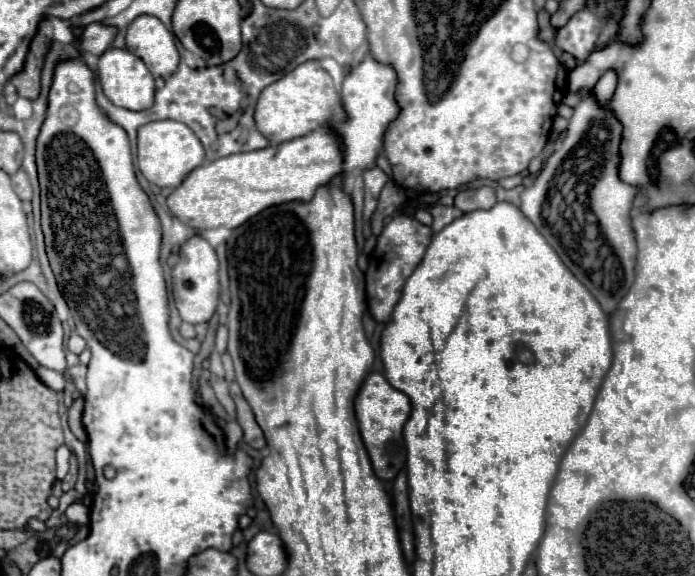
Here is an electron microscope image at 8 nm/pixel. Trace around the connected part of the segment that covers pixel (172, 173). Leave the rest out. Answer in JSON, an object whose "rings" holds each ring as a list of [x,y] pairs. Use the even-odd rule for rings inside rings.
{"rings":[[[148,122],[138,130],[138,168],[144,178],[160,188],[176,188],[200,164],[204,164],[204,146],[196,134],[182,122]]]}

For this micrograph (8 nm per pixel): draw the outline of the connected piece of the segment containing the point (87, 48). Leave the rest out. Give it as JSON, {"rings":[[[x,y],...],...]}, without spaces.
{"rings":[[[94,22],[94,24],[88,24],[82,32],[82,38],[76,40],[74,44],[82,50],[82,52],[90,52],[90,54],[104,54],[112,42],[116,38],[116,28],[114,26],[106,26],[102,22]]]}

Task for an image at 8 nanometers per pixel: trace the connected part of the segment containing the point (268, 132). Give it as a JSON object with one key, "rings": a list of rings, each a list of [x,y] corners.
{"rings":[[[318,60],[304,62],[296,70],[288,72],[278,82],[262,90],[256,104],[256,126],[274,144],[304,136],[326,122],[344,120],[344,110],[340,98],[334,90],[330,74],[318,64]]]}

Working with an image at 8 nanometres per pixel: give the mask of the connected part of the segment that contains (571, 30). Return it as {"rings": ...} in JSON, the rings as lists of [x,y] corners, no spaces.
{"rings":[[[584,8],[576,12],[568,20],[568,24],[556,32],[556,44],[564,52],[572,54],[578,62],[584,62],[588,60],[588,54],[592,54],[602,26],[604,20],[592,14],[588,8]]]}

